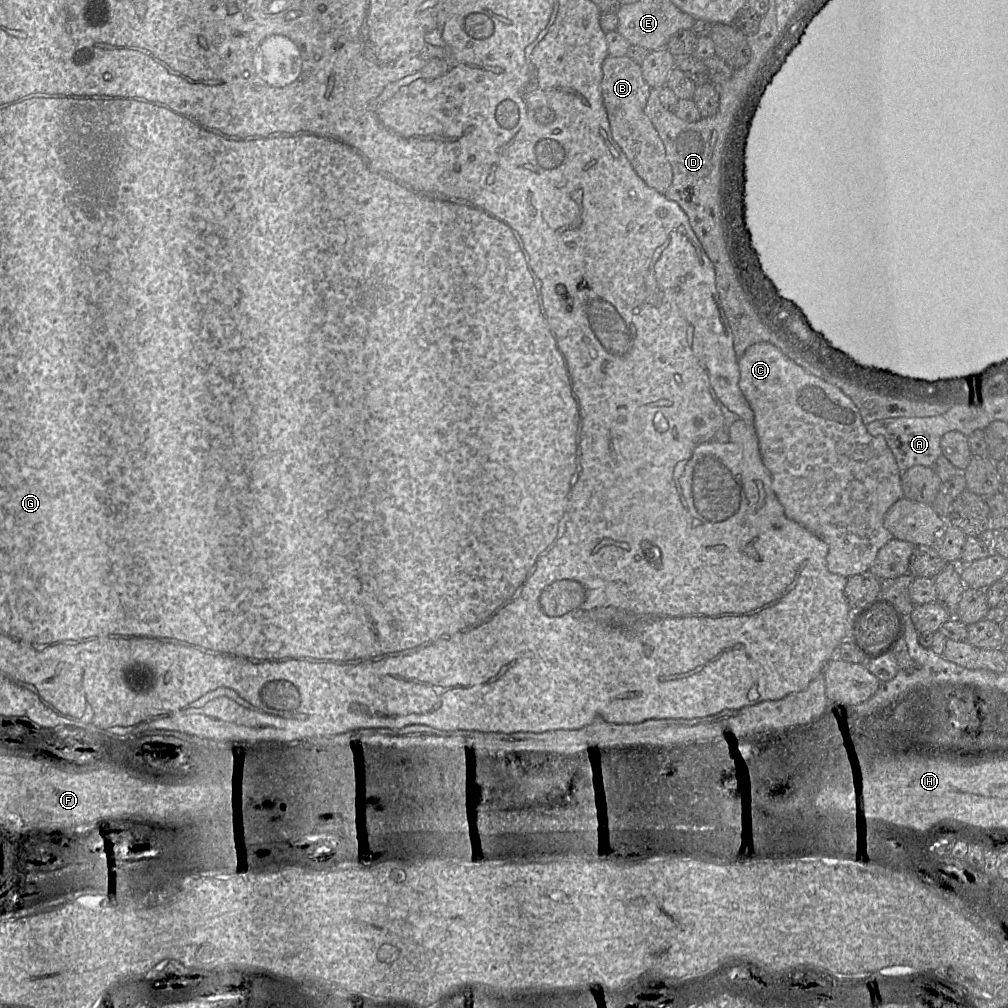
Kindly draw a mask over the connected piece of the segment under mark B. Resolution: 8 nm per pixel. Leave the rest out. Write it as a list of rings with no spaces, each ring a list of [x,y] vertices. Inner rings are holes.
[[[608,55],[602,63],[601,95],[614,141],[638,176],[651,188],[663,194],[673,179],[665,147],[652,122],[645,114],[651,87],[642,77],[640,66],[625,56]]]

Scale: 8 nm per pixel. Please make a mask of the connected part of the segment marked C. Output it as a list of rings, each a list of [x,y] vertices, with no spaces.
[[[762,342],[750,346],[742,357],[739,358],[738,366],[738,385],[753,412],[761,457],[771,475],[772,490],[783,506],[785,515],[789,519],[801,524],[828,545],[826,563],[829,572],[848,578],[867,571],[874,562],[878,551],[894,538],[891,532],[884,527],[884,516],[896,501],[904,497],[901,472],[884,437],[882,435],[872,436],[868,433],[857,407],[838,388],[809,374],[772,344]]]

